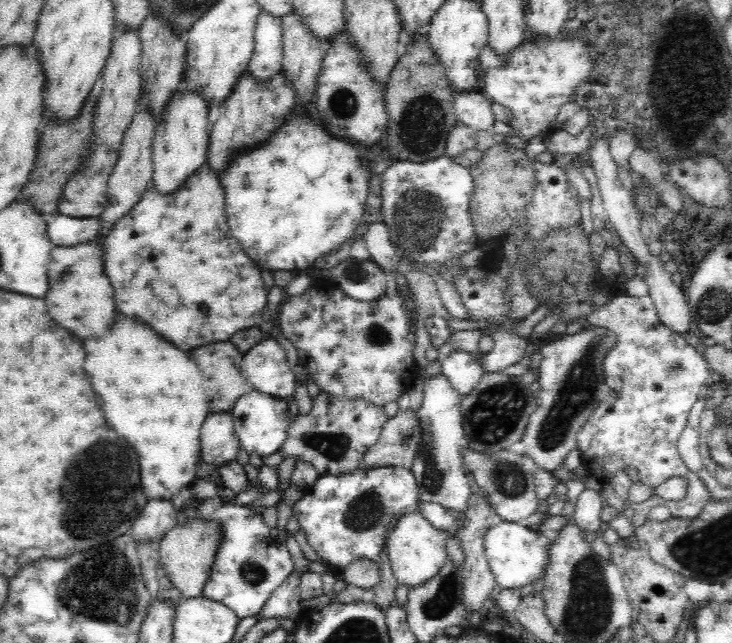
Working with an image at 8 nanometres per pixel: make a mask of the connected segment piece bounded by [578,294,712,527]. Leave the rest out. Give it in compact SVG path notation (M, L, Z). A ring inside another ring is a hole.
M618 295L610 300L609 304L592 311L587 317L588 324L602 325L618 335L611 352L603 358L603 371L607 387L616 395L608 397L596 406L591 416L583 422L578 432L579 452L582 454L581 465L586 467L589 474L602 479L602 482L611 482L616 494L625 504L625 508L635 511L633 522L639 527L649 516L650 511L659 504L670 509L672 517L694 518L702 508L710 502L710 491L706 483L690 471L686 463L679 456L677 438L685 427L687 418L693 406L704 400L704 390L712 374L703 353L696 347L686 343L680 334L666 327L660 321L658 309L649 295L634 297L631 295ZM629 464L638 472L638 482L656 490L660 484L669 478L681 476L688 481L687 493L681 501L667 501L658 495L652 495L647 501L635 503L627 498L627 492L632 486L632 480L622 471L622 466Z

